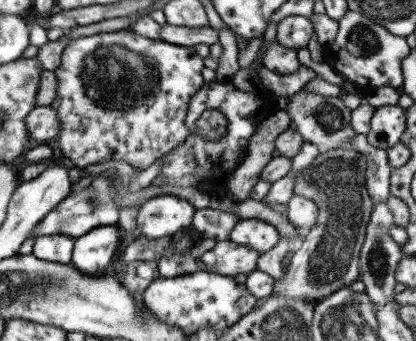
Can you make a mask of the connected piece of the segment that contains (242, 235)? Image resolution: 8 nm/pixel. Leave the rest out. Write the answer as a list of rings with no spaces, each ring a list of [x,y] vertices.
[[[241,219],[230,230],[230,239],[257,252],[271,250],[280,239],[275,226],[259,219]]]

